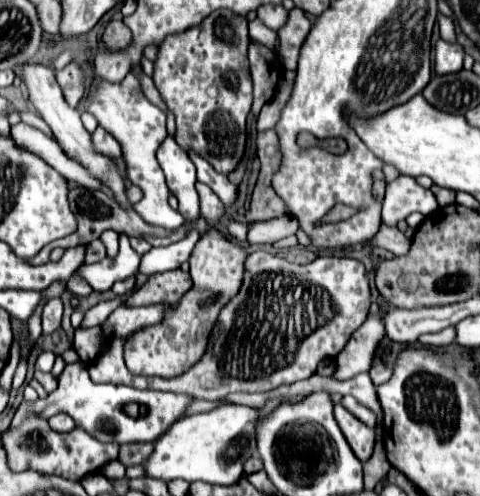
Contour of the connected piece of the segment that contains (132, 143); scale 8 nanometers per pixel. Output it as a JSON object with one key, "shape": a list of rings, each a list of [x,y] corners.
{"shape":[[[128,73],[126,79],[122,79],[116,85],[110,85],[110,83],[100,85],[96,99],[92,101],[92,105],[86,111],[90,111],[98,119],[98,125],[102,125],[106,131],[110,131],[122,145],[124,161],[128,165],[128,179],[144,191],[144,199],[134,205],[136,213],[150,225],[178,229],[178,225],[184,223],[184,217],[180,211],[174,211],[168,205],[170,191],[166,187],[162,169],[156,161],[156,149],[168,135],[166,115],[144,97],[136,73]]]}

